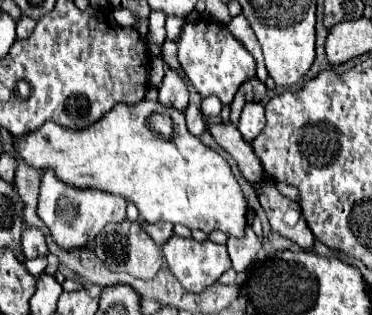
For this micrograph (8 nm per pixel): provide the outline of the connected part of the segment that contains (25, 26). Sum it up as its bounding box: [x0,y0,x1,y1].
[17,16,35,40]

